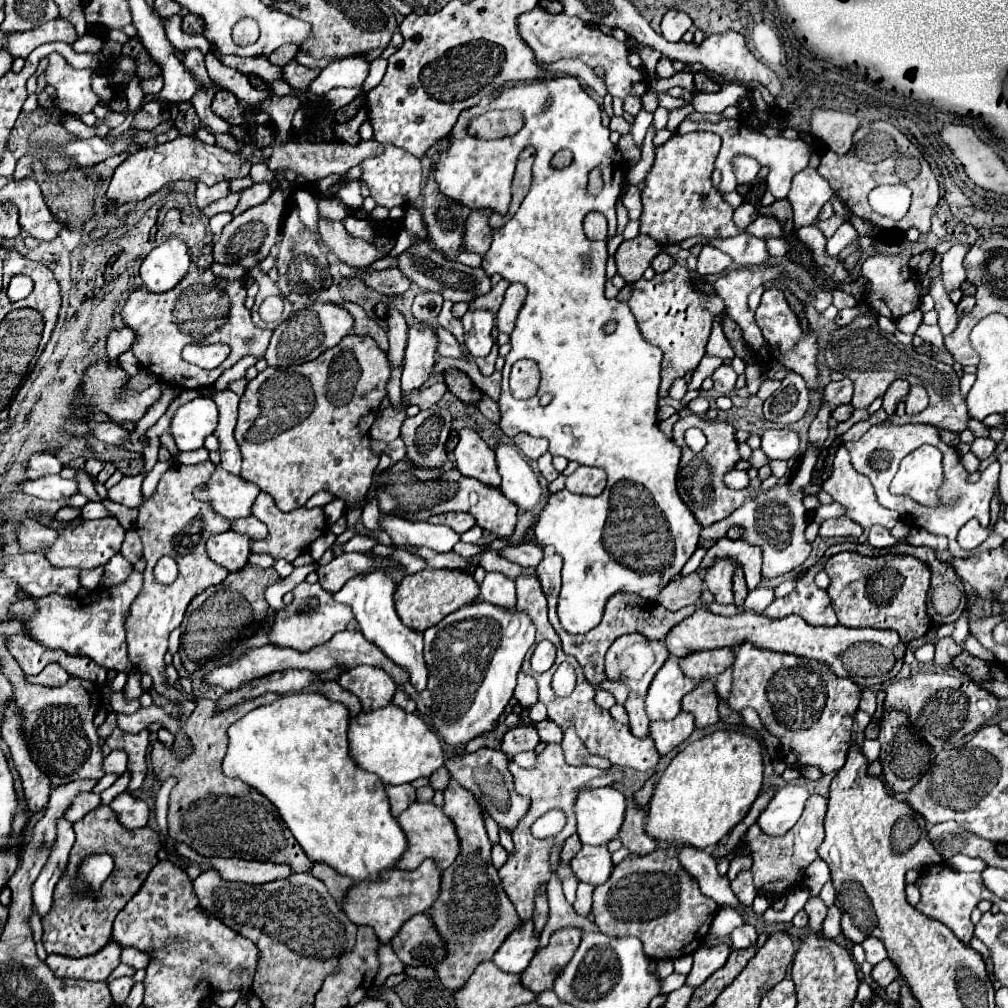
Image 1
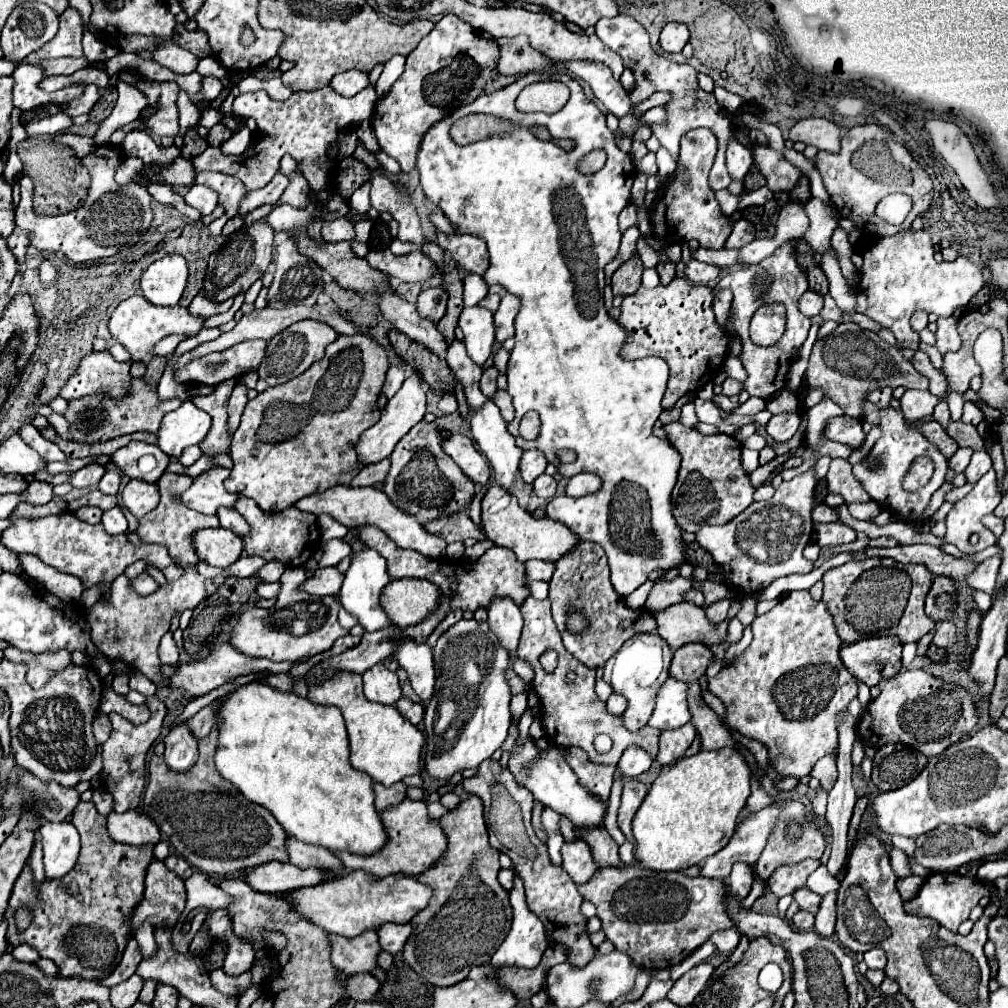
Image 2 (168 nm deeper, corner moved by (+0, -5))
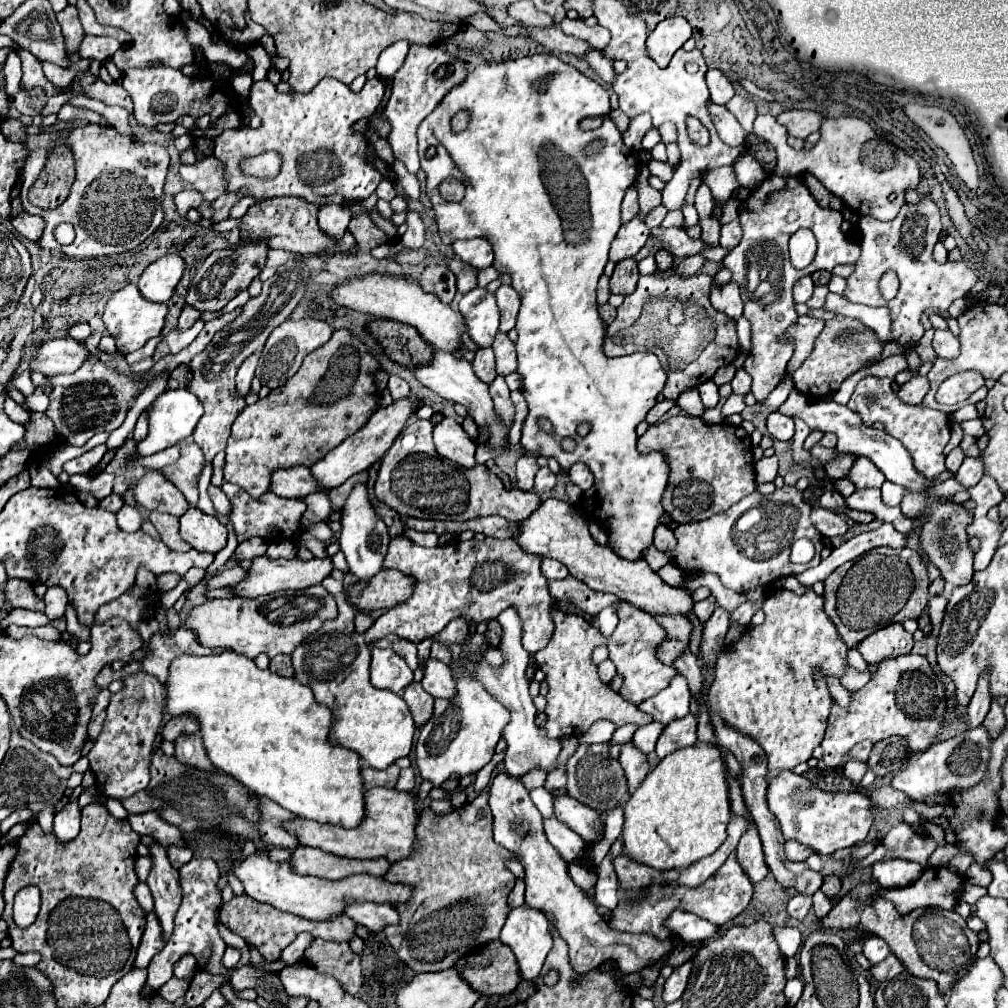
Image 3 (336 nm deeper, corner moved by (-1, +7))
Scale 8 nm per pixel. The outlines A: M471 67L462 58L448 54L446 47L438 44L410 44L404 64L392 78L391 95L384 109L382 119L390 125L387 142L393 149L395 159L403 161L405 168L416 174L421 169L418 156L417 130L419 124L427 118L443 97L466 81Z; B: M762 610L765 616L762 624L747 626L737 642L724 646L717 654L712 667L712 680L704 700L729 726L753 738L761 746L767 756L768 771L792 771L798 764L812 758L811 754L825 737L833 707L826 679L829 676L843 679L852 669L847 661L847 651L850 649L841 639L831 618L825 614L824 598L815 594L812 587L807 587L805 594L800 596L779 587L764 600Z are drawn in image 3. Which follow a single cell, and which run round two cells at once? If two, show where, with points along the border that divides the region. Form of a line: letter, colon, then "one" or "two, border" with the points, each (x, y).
A: one
B: one

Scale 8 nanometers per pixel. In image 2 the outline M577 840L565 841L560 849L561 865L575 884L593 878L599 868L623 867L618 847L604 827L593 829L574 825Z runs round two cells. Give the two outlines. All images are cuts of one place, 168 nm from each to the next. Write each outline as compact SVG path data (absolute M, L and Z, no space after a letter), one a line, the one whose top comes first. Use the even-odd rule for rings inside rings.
M574 825L574 835L576 835L576 839L584 840L588 844L599 868L623 867L625 864L618 856L619 846L604 827L585 829Z
M569 840L560 849L561 865L575 884L584 884L599 870L592 852L584 840Z

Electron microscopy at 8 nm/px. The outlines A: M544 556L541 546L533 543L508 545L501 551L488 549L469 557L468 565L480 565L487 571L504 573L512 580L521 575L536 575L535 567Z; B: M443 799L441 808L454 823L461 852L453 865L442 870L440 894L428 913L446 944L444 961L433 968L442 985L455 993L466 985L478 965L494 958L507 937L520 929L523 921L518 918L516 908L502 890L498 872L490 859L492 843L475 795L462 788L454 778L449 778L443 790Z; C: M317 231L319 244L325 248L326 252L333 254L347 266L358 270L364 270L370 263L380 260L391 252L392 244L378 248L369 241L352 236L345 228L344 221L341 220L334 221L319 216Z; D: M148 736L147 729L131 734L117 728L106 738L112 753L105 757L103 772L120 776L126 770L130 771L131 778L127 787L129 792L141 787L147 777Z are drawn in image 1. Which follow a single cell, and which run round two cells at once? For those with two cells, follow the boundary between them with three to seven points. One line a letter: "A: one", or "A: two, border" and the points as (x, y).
A: two, border (498, 554), (524, 567), (534, 568)
B: one
C: one
D: two, border (112, 750), (120, 749), (127, 754), (127, 769)

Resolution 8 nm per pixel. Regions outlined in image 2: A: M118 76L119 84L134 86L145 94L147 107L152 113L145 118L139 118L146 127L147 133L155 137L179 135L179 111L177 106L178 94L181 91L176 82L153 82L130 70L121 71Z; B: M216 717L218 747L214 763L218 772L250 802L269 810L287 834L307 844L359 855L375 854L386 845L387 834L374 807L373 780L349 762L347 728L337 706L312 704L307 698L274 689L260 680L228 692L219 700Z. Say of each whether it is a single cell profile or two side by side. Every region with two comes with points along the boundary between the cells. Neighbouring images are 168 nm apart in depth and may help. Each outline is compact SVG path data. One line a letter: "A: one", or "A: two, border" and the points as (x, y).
A: one
B: one

